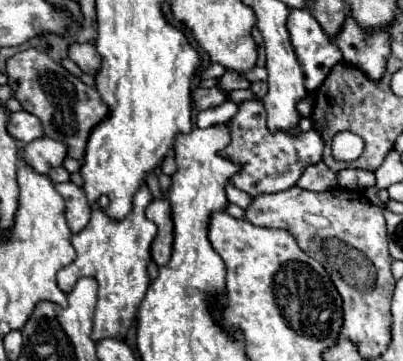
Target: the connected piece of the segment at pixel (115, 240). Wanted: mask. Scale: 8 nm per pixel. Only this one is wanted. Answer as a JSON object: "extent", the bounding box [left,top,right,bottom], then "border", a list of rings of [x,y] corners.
{"extent":[57,185,157,341],"border":[[[143,185],[133,197],[133,211],[123,221],[111,221],[101,211],[91,211],[89,225],[71,237],[71,245],[75,247],[75,261],[63,267],[57,273],[57,285],[61,291],[69,293],[77,279],[91,277],[99,283],[95,321],[93,321],[93,341],[101,341],[107,337],[125,339],[129,329],[133,327],[137,305],[145,297],[149,277],[147,263],[151,261],[149,247],[153,237],[157,235],[157,227],[145,217],[145,207],[151,203],[151,193],[147,185]]]}

